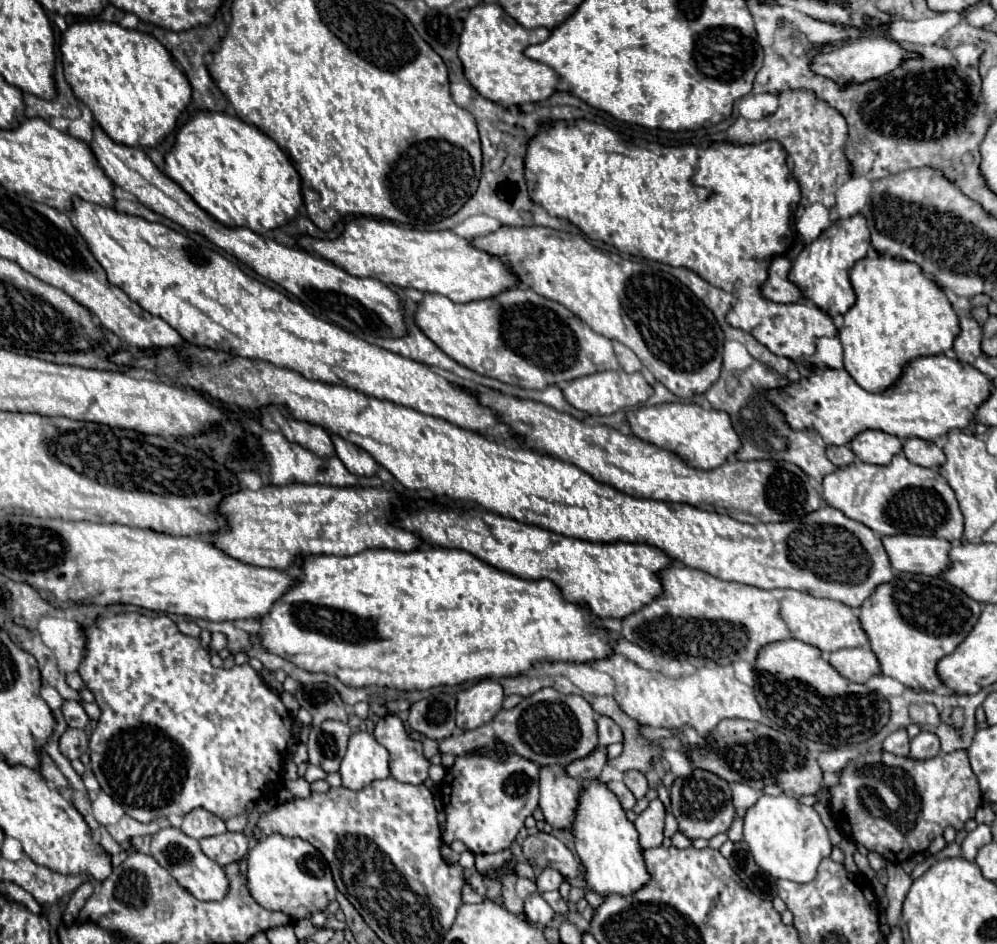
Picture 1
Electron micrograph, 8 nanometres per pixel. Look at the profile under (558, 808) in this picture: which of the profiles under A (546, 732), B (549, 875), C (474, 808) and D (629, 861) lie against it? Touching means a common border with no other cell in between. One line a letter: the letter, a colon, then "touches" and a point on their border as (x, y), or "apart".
A: touches (553, 764)
B: apart
C: touches (538, 775)
D: touches (577, 805)

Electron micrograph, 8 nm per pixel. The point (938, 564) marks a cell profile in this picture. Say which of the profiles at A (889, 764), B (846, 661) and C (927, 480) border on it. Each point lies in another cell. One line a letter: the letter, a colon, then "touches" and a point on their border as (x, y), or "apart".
A: apart
B: apart
C: touches (918, 535)

